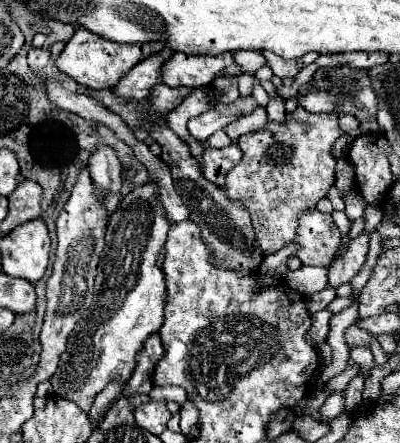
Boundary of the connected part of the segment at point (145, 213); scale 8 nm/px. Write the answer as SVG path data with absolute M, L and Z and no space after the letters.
M149 181L141 187L135 187L129 195L125 195L119 203L119 207L109 217L109 229L105 233L105 249L97 267L95 277L95 301L93 309L89 311L89 317L77 325L73 331L73 337L69 337L69 345L65 353L61 355L57 373L49 379L53 385L55 395L63 399L75 401L83 411L89 411L89 405L93 403L93 397L105 389L105 385L113 379L117 379L126 385L127 381L137 365L137 355L143 349L143 343L153 333L159 333L161 325L165 323L165 301L167 301L167 285L165 285L165 273L157 265L157 257L161 255L167 233L169 233L171 221L167 219L165 207L159 199L159 185L155 181Z

